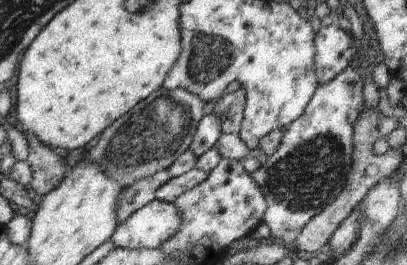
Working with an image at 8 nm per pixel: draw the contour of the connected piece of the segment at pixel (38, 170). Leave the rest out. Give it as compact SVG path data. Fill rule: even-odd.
M23 131L28 139L29 155L28 166L32 169L32 180L28 189L33 189L42 197L54 190L68 174L68 165L65 160L54 154L49 146L42 144L36 136Z

